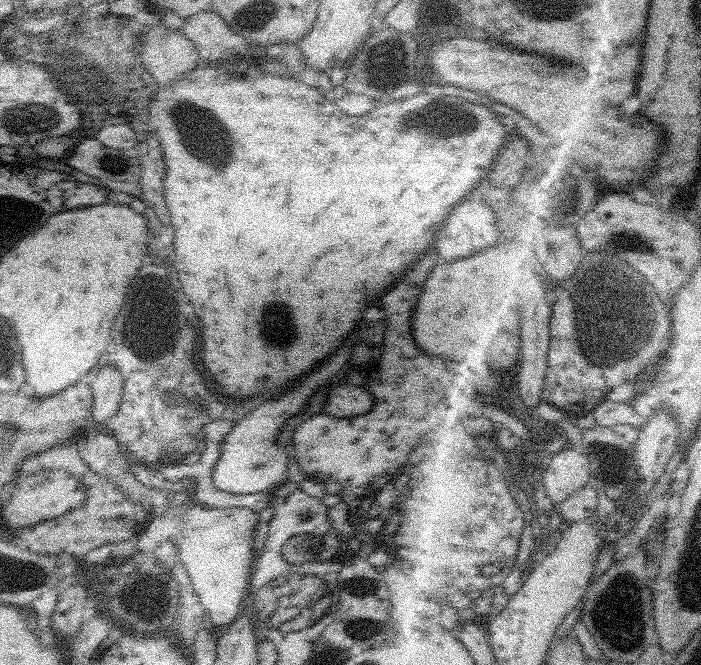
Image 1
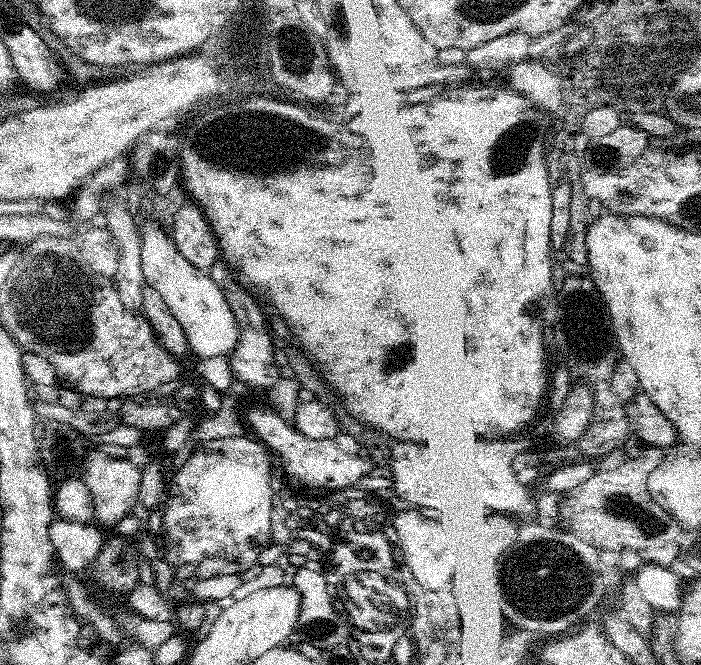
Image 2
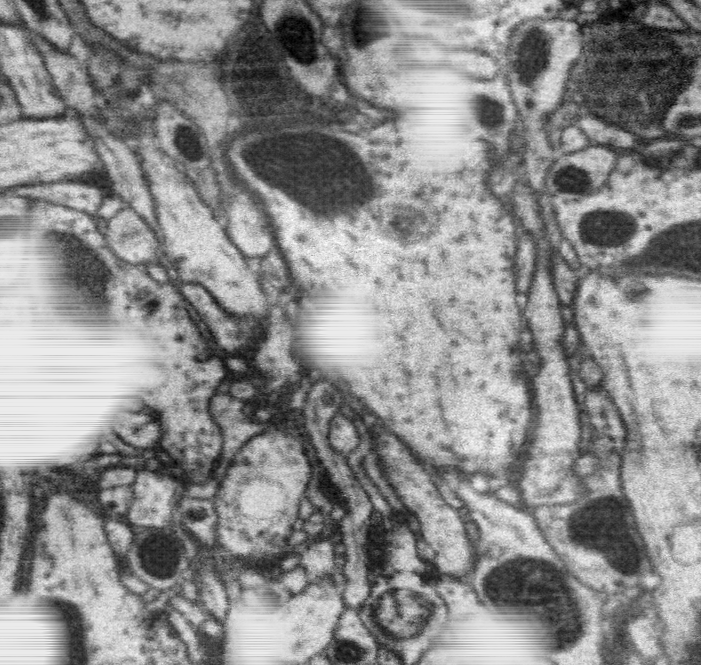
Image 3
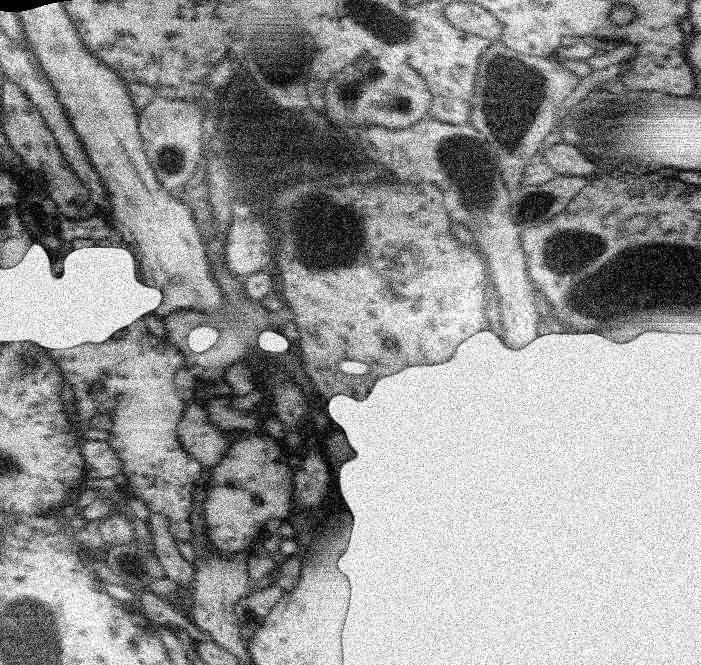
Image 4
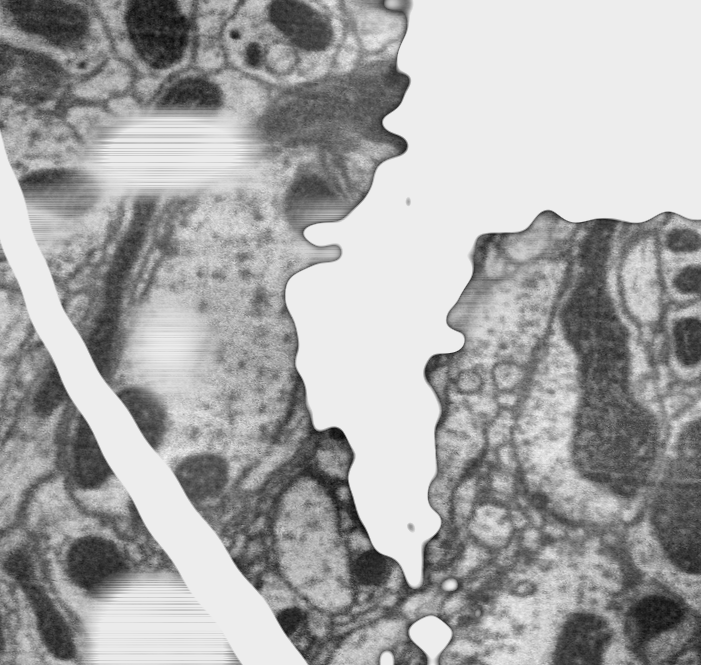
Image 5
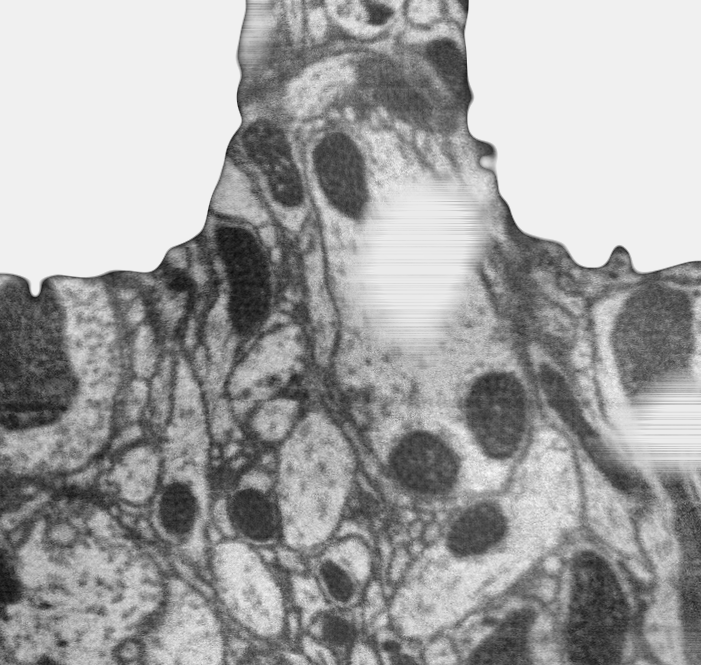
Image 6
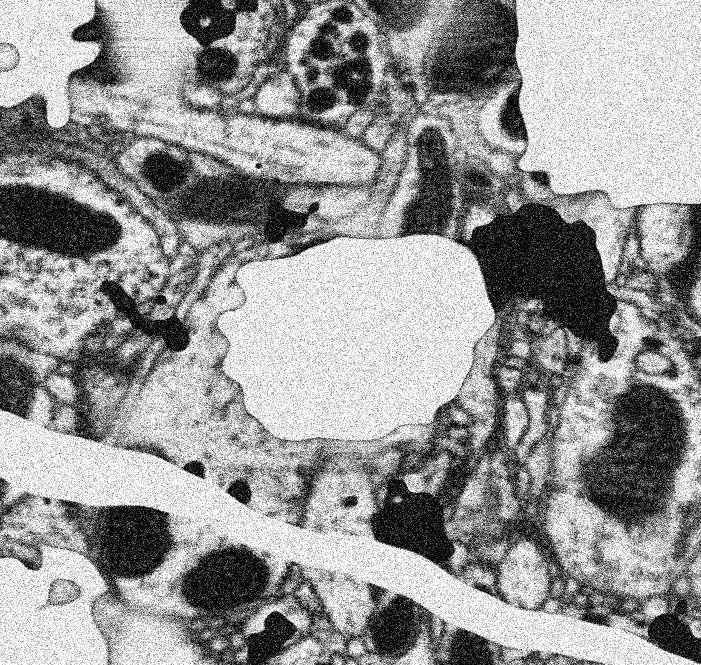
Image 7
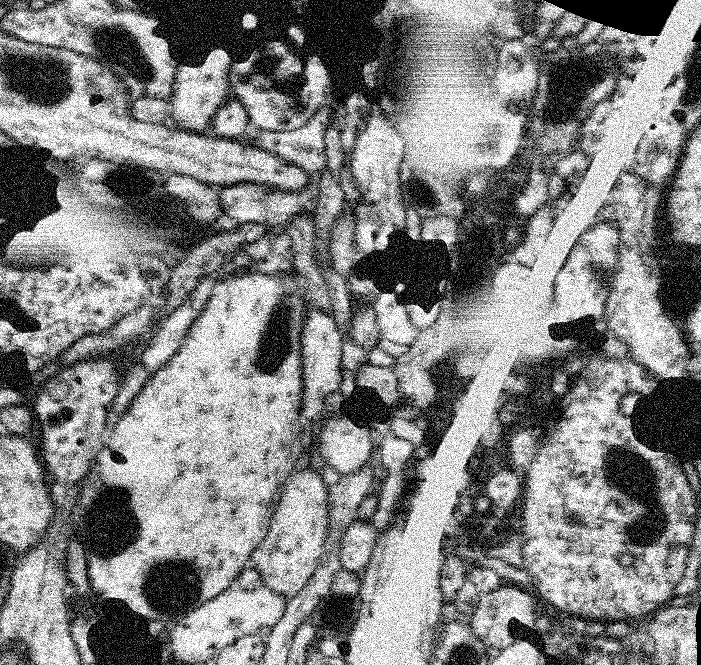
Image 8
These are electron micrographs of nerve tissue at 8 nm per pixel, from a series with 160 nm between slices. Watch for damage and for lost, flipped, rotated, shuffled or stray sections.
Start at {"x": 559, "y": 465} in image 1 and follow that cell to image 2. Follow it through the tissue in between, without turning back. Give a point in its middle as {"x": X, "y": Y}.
{"x": 115, "y": 486}

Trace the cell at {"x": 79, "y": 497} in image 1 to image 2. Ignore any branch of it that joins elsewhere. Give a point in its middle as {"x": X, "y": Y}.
{"x": 679, "y": 311}

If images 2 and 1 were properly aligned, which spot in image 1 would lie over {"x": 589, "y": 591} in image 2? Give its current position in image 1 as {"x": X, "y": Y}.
{"x": 110, "y": 617}

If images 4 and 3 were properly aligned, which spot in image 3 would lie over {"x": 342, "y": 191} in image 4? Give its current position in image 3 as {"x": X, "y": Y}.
{"x": 353, "y": 149}

